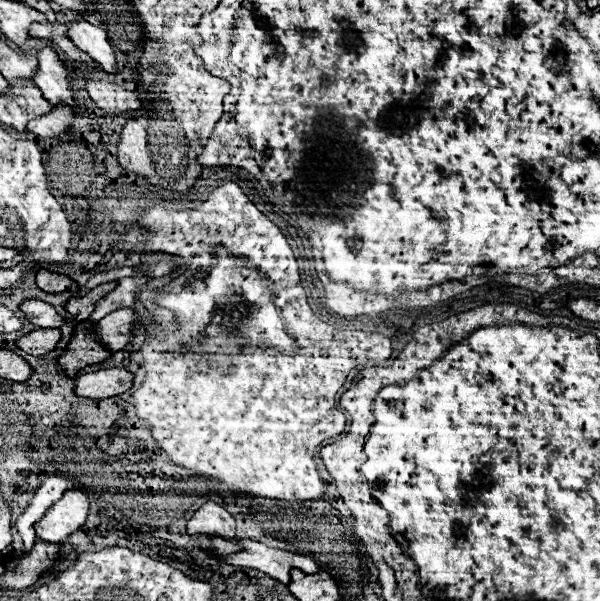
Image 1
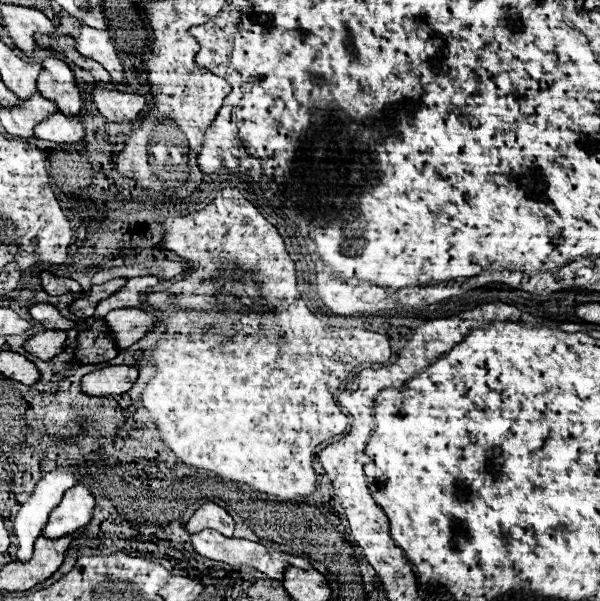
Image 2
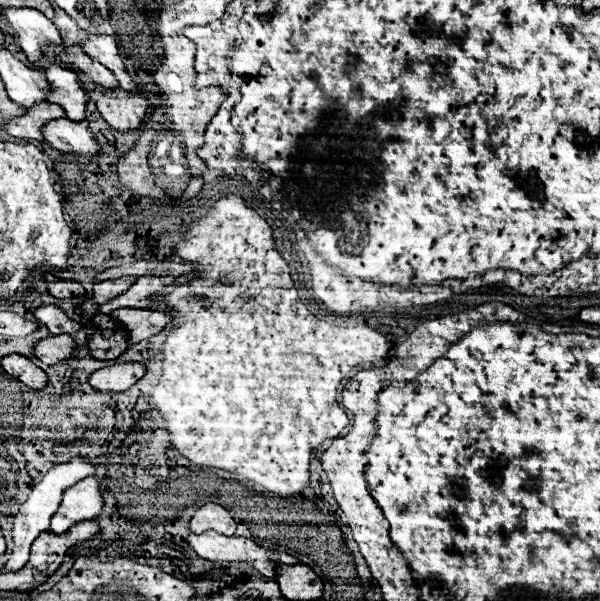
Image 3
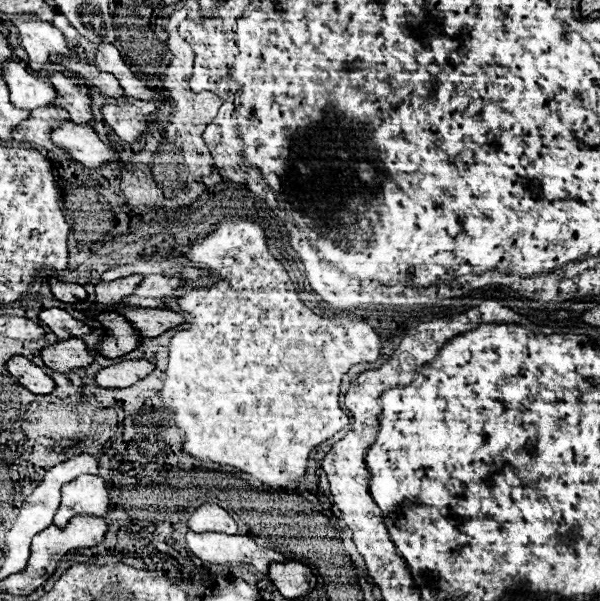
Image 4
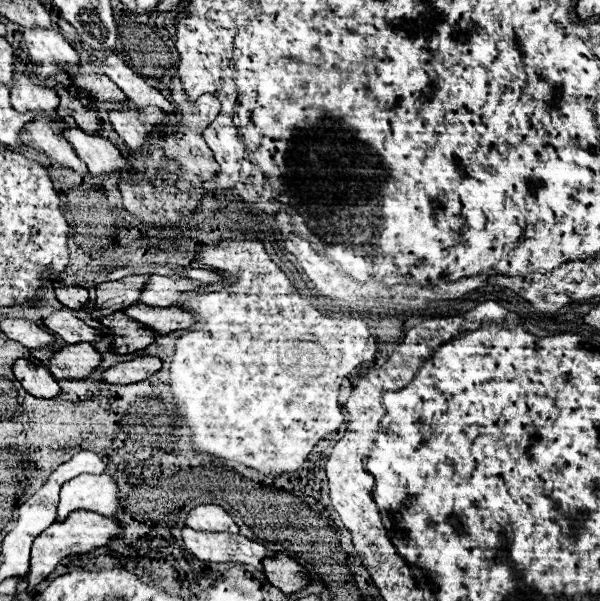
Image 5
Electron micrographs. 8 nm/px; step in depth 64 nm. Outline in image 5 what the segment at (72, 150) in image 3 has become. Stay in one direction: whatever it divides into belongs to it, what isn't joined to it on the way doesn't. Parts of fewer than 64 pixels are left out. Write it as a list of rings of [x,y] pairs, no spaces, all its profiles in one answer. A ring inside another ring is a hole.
[[[66,128],[62,132],[62,138],[72,144],[78,158],[86,162],[90,174],[94,176],[110,174],[116,170],[132,172],[132,166],[120,156],[120,150],[102,136],[90,136],[80,128]]]

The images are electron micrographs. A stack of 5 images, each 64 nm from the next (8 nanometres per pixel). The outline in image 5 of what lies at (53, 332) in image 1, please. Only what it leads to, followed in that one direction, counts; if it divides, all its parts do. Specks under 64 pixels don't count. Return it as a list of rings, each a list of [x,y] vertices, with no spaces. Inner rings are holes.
[[[78,342],[52,352],[48,370],[54,378],[88,378],[100,360],[102,356],[88,342]]]

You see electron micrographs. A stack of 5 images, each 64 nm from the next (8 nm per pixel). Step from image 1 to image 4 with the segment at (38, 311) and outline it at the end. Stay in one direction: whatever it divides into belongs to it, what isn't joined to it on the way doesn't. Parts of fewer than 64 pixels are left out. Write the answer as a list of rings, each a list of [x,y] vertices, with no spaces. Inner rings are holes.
[[[46,308],[38,314],[38,320],[48,326],[60,340],[64,338],[82,338],[88,332],[92,332],[90,326],[74,320],[66,310],[62,308]]]

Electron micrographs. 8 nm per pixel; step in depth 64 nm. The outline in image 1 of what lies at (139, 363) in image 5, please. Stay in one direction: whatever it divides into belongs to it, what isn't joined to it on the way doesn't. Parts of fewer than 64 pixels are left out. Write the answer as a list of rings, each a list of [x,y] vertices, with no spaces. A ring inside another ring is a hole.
[[[106,368],[98,372],[86,372],[76,378],[76,396],[104,400],[126,392],[132,386],[132,374],[124,368]]]

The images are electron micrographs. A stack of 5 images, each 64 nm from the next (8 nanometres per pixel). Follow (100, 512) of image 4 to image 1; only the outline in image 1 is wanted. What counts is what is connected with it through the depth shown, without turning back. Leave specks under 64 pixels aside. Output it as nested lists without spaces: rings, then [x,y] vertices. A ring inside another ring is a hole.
[[[66,490],[48,512],[34,524],[36,536],[46,542],[62,542],[68,534],[82,528],[88,516],[88,500],[80,490]]]

